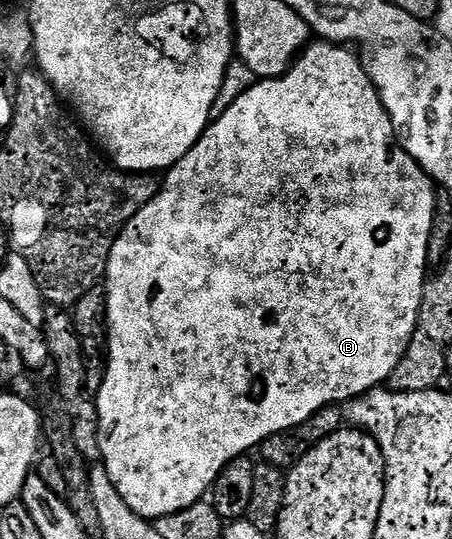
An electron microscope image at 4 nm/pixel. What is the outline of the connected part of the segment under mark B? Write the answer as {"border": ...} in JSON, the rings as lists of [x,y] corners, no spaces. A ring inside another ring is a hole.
{"border":[[[322,39],[308,44],[299,56],[292,61],[291,68],[286,73],[279,77],[259,79],[254,85],[250,85],[225,112],[218,114],[212,120],[198,143],[172,169],[166,170],[164,177],[167,178],[162,178],[159,194],[144,209],[137,211],[137,215],[133,215],[133,219],[123,228],[121,235],[115,241],[113,251],[109,255],[105,278],[107,291],[107,327],[105,330],[105,338],[107,337],[107,374],[103,377],[103,386],[100,387],[99,393],[97,392],[97,404],[99,406],[98,452],[103,453],[101,463],[109,471],[109,479],[113,479],[113,487],[117,487],[121,499],[125,499],[125,503],[129,503],[129,507],[138,517],[148,519],[158,519],[165,515],[173,515],[177,511],[185,511],[185,507],[193,507],[193,503],[204,500],[214,490],[215,480],[219,478],[223,468],[230,461],[236,461],[238,457],[250,454],[252,452],[250,449],[258,450],[263,441],[269,439],[269,435],[277,435],[277,431],[285,431],[289,427],[297,427],[301,423],[305,423],[305,419],[309,419],[327,405],[346,403],[352,397],[359,397],[362,393],[380,388],[384,383],[390,382],[397,363],[401,363],[401,355],[405,355],[405,347],[409,347],[409,339],[420,328],[419,308],[423,298],[425,278],[429,273],[427,248],[431,238],[431,229],[435,226],[436,186],[426,171],[397,144],[395,125],[389,120],[387,108],[381,103],[381,94],[378,89],[374,88],[369,79],[360,54],[354,48],[337,45]]]}

